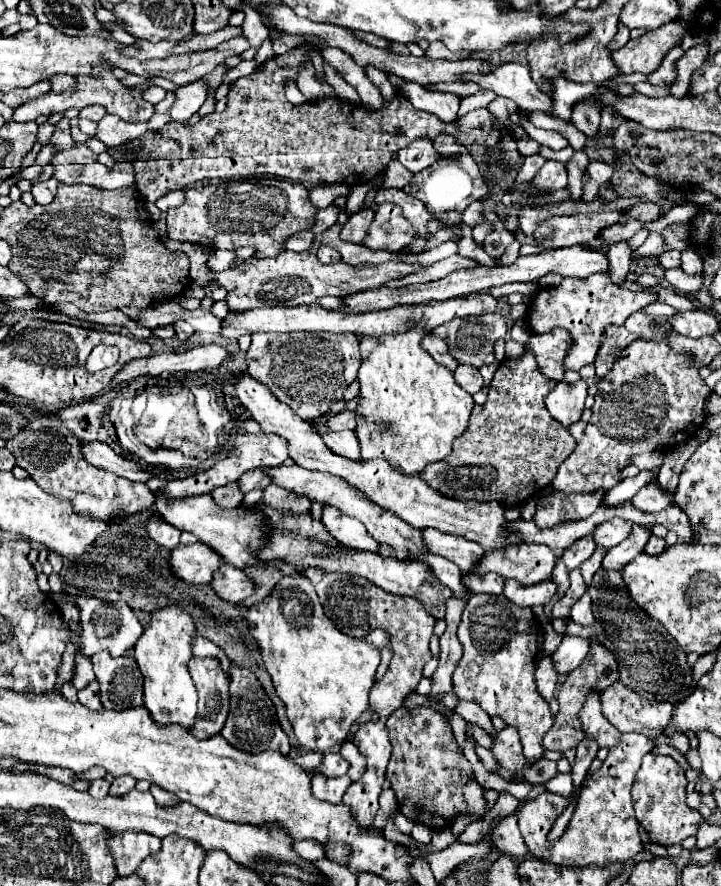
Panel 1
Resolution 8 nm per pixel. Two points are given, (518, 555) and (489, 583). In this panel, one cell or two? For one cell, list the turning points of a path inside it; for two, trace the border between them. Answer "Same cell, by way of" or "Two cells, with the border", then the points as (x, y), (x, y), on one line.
Two cells, with the border (469, 575), (484, 575), (488, 572), (491, 572), (499, 574), (501, 577), (504, 577), (505, 579)

